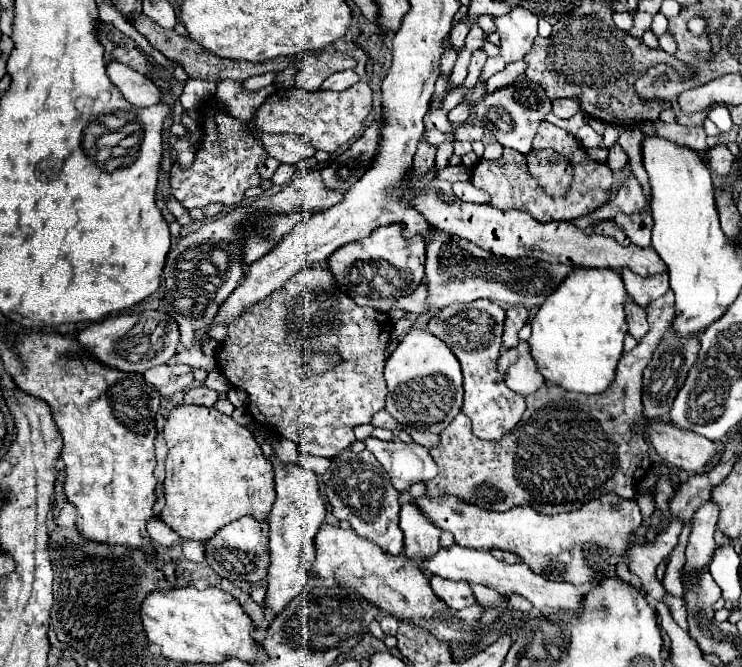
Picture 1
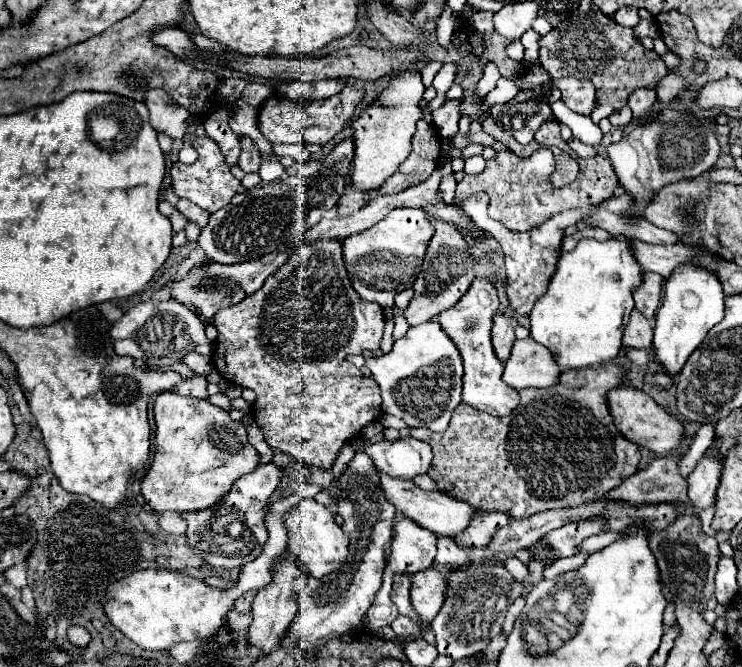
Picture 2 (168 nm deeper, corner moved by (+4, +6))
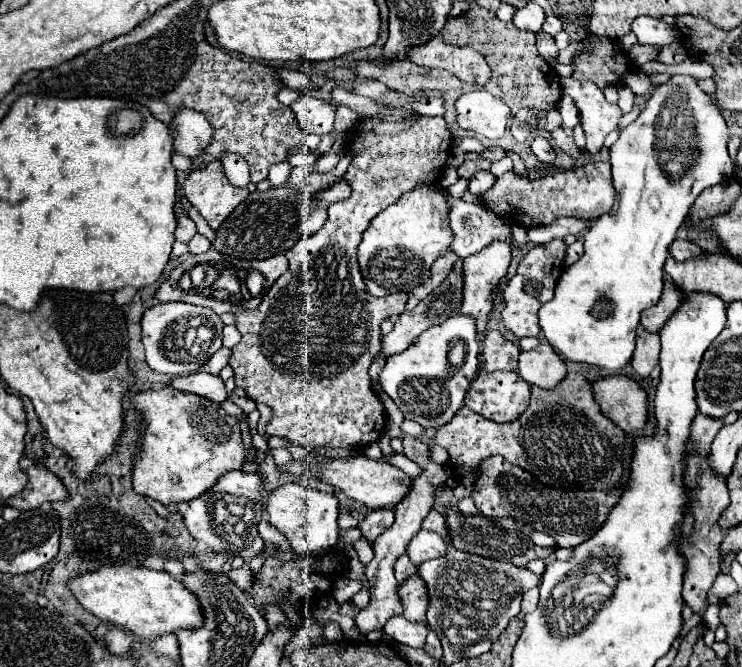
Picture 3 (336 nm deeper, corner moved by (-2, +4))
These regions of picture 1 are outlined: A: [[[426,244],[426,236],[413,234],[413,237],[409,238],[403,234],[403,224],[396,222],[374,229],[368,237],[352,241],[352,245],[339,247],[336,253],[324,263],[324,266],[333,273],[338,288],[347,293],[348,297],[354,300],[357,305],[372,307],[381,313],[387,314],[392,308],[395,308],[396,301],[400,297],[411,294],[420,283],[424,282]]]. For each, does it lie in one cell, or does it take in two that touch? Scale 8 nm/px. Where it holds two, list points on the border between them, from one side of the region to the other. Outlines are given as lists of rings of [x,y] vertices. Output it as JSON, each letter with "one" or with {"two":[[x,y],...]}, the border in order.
{"A":"one"}

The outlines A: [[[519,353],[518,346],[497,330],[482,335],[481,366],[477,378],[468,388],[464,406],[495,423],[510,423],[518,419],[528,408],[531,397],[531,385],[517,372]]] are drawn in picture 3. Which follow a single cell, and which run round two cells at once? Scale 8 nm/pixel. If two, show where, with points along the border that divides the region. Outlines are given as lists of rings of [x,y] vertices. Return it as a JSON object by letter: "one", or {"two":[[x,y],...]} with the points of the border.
{"A":{"two":[[516,371],[498,369],[490,372],[479,372]]}}

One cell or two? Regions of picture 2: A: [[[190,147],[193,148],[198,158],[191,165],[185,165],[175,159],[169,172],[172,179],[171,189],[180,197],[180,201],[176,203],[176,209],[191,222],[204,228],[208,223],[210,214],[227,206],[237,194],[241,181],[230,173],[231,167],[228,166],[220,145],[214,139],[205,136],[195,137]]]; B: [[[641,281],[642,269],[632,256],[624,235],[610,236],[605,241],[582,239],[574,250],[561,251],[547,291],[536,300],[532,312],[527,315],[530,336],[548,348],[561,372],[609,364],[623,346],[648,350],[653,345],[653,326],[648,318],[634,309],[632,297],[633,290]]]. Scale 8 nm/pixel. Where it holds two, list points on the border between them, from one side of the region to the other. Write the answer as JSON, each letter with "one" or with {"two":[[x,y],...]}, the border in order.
{"A":{"two":[[180,199],[191,200],[209,214]]},"B":{"two":[[634,309],[627,317],[622,331],[623,345]]}}

